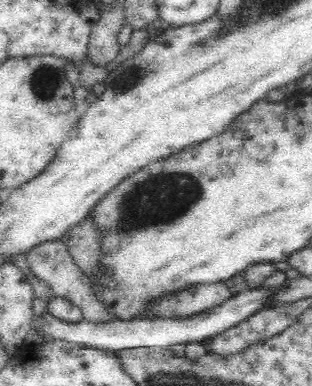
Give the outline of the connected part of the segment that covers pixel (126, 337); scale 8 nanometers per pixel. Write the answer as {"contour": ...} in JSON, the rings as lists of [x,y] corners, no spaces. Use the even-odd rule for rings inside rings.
{"contour":[[[248,289],[234,294],[225,303],[213,306],[200,314],[189,316],[183,319],[148,319],[134,318],[130,321],[114,319],[110,322],[95,323],[88,321],[66,322],[52,316],[48,311],[40,317],[34,316],[33,328],[50,334],[58,341],[65,341],[70,344],[76,344],[86,348],[96,350],[108,350],[112,352],[122,351],[128,348],[148,348],[156,347],[168,349],[168,347],[188,343],[205,343],[212,339],[212,336],[236,326],[238,322],[246,320],[250,314],[262,309],[266,304],[273,290]]]}

